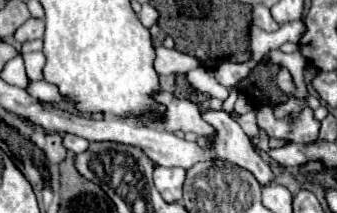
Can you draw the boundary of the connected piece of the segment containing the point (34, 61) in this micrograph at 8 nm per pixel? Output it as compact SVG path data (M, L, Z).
M41 51L37 53L25 53L25 69L27 69L27 77L31 81L39 81L43 79L43 65L45 65L45 55Z

